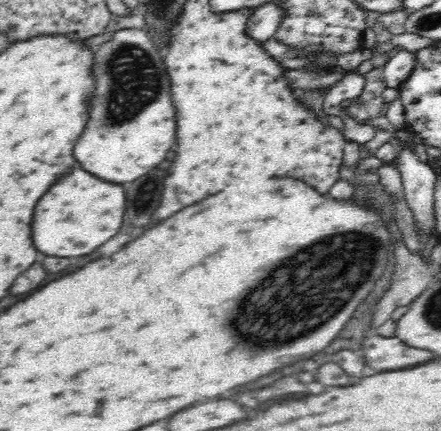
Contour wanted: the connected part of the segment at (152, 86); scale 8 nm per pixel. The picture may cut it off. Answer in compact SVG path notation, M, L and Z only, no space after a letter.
M122 29L108 44L102 44L100 48L102 52L98 52L98 108L94 108L90 128L86 130L74 152L78 152L78 162L82 164L82 168L94 172L94 176L124 184L144 176L162 160L166 160L168 152L178 140L172 81L163 49L155 45L147 29Z

